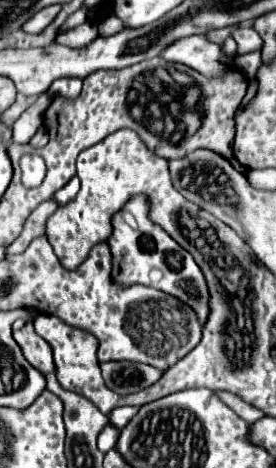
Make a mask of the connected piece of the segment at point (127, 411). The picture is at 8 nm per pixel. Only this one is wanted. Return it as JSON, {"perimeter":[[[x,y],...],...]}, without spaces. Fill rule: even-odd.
{"perimeter":[[[118,406],[118,408],[112,410],[112,414],[110,414],[108,418],[110,418],[110,422],[112,422],[116,428],[122,430],[122,428],[134,418],[136,412],[138,412],[136,406]]]}

